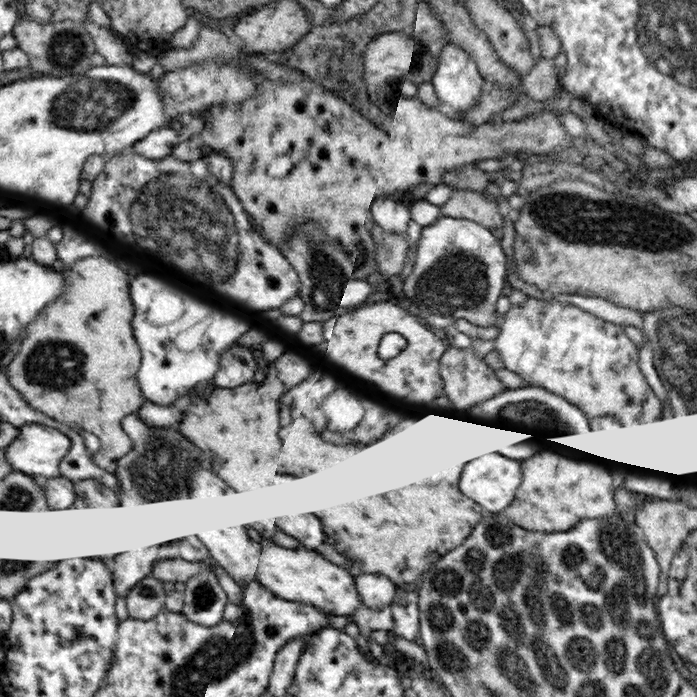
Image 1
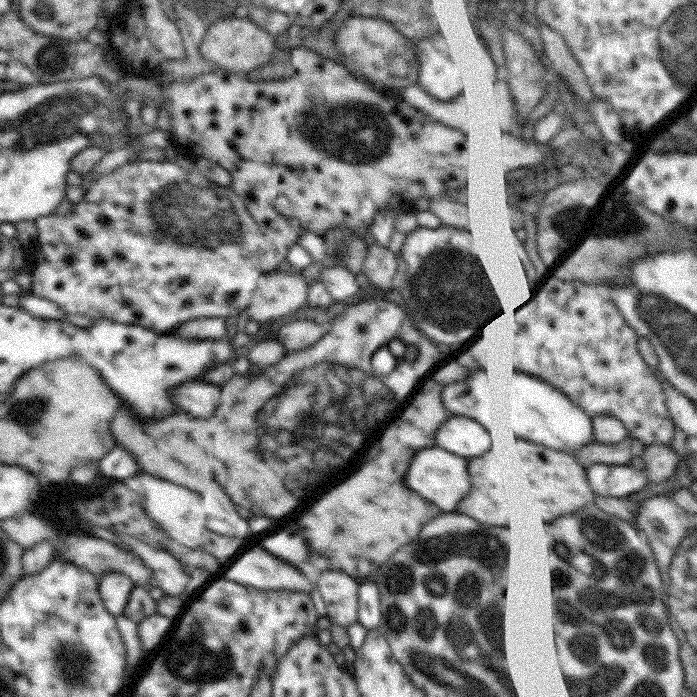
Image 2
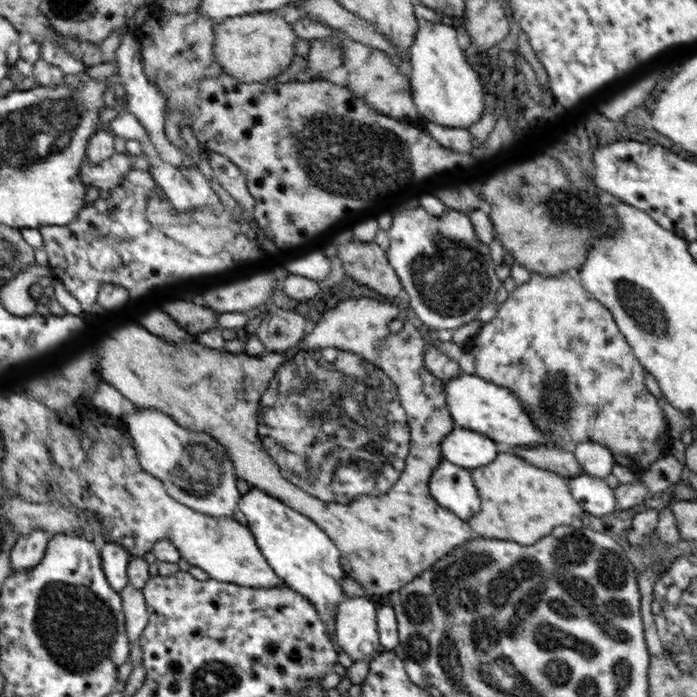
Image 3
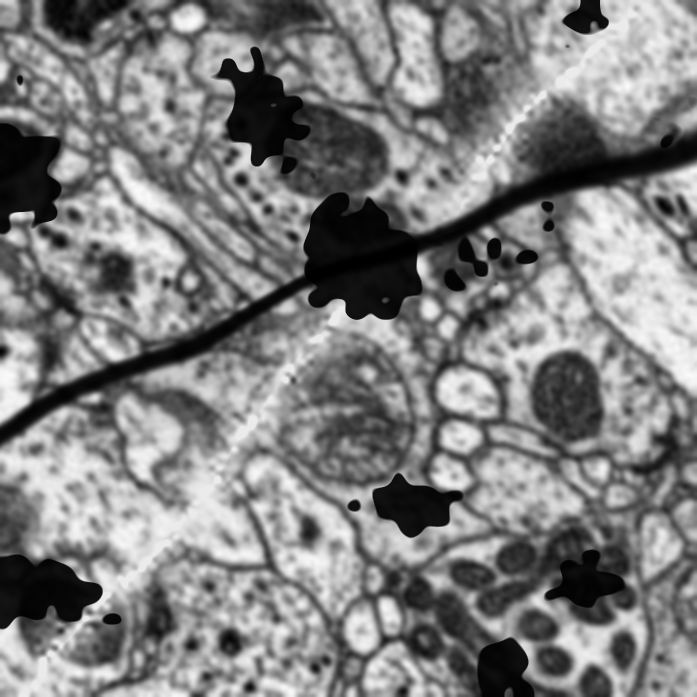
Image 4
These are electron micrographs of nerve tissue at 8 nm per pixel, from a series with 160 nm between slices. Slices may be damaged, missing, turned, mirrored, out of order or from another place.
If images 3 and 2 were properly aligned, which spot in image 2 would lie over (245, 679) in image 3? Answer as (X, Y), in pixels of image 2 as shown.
(242, 669)

